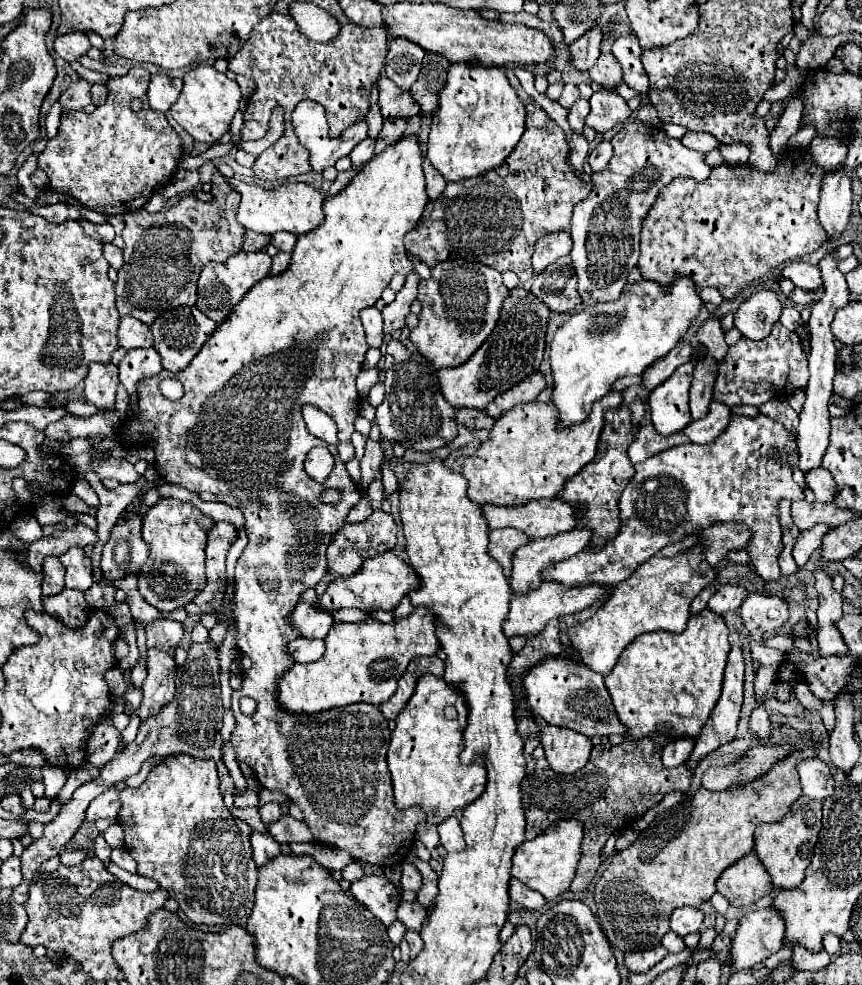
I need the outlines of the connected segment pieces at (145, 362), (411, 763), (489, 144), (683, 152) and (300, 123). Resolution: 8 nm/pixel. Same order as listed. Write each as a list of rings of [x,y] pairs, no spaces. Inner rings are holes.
[[[130,349],[120,361],[120,383],[126,387],[128,395],[136,395],[138,383],[146,377],[158,375],[162,371],[162,357],[156,349]]]
[[[430,673],[422,675],[406,709],[396,717],[396,727],[388,747],[388,769],[392,773],[394,801],[398,809],[418,805],[426,813],[426,823],[438,825],[444,817],[450,817],[456,809],[464,809],[482,795],[486,787],[484,765],[476,763],[464,767],[458,759],[464,749],[464,727],[466,701],[462,701],[462,695],[448,687],[442,677]]]
[[[450,65],[440,107],[432,117],[426,159],[448,183],[478,177],[506,161],[524,133],[524,119],[524,105],[518,101],[504,69]]]
[[[630,117],[622,123],[622,127],[612,137],[614,155],[604,171],[592,173],[592,193],[574,207],[572,217],[572,241],[574,247],[570,251],[572,265],[578,277],[578,295],[582,303],[600,303],[600,301],[614,301],[620,297],[628,271],[638,263],[638,245],[640,245],[640,223],[660,193],[660,187],[668,185],[674,177],[692,177],[694,181],[704,181],[712,167],[704,161],[704,153],[688,149],[682,145],[680,139],[668,137],[662,129],[644,125],[640,119]]]
[[[305,99],[296,105],[296,109],[292,113],[292,125],[294,125],[294,131],[300,139],[300,143],[310,151],[310,161],[312,161],[314,171],[324,171],[326,167],[332,167],[340,157],[346,157],[360,141],[364,141],[368,137],[368,123],[362,119],[362,121],[356,121],[354,125],[350,125],[340,137],[330,139],[325,109],[310,99]],[[304,115],[306,115],[306,119],[304,119]]]

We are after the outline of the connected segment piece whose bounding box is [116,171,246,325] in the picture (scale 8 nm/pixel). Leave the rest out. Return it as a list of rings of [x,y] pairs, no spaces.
[[[216,171],[212,177],[212,201],[208,203],[202,203],[194,197],[182,197],[168,211],[162,213],[148,213],[146,209],[126,213],[124,215],[126,227],[122,231],[124,265],[118,271],[118,281],[116,281],[116,305],[120,315],[130,315],[150,325],[158,315],[162,315],[168,309],[194,305],[196,281],[200,277],[204,263],[226,261],[230,255],[242,251],[246,229],[236,219],[238,205],[240,205],[240,193],[234,191],[228,183],[224,183],[222,175]]]

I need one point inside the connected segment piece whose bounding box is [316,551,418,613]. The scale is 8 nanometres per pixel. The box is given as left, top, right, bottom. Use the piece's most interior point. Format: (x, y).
(381, 582)

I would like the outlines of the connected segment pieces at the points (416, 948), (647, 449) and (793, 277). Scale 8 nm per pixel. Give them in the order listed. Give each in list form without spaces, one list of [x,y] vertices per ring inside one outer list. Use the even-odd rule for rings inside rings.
[[[408,931],[408,933],[406,933],[406,941],[408,941],[408,945],[410,945],[410,959],[414,959],[414,957],[424,949],[424,941],[422,941],[422,937],[420,937],[418,933],[414,933],[414,931]]]
[[[646,423],[636,431],[634,443],[628,449],[628,457],[630,457],[632,463],[640,463],[654,453],[660,453],[664,449],[670,449],[674,445],[682,445],[682,443],[688,443],[688,441],[690,439],[684,433],[674,433],[670,437],[662,437],[660,433],[656,433],[652,423]]]
[[[794,261],[788,263],[782,269],[782,277],[790,279],[796,287],[802,287],[806,291],[814,291],[818,285],[822,285],[822,277],[820,277],[820,269],[816,265],[804,263],[804,261]]]

